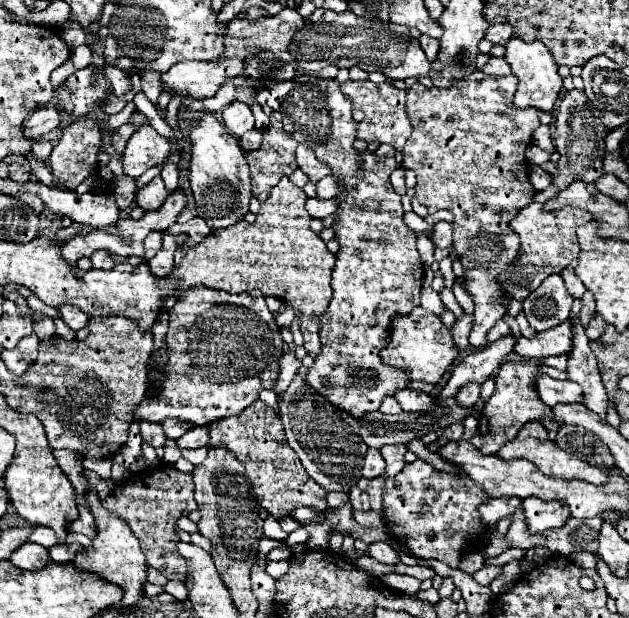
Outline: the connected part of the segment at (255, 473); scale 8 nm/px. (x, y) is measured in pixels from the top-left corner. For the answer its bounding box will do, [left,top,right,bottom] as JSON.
[208,400,326,518]

